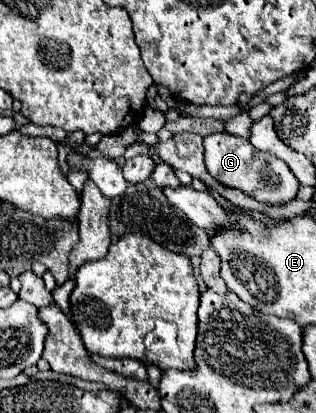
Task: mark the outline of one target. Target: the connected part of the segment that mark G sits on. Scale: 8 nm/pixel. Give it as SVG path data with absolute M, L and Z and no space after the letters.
M211 133L205 137L203 145L205 145L207 171L219 183L223 183L227 187L243 189L247 195L255 197L257 201L265 201L265 203L281 203L281 201L295 199L299 181L295 179L295 175L291 173L287 163L283 163L281 159L277 159L273 155L259 157L259 151L249 143L249 139L235 137L229 133Z

